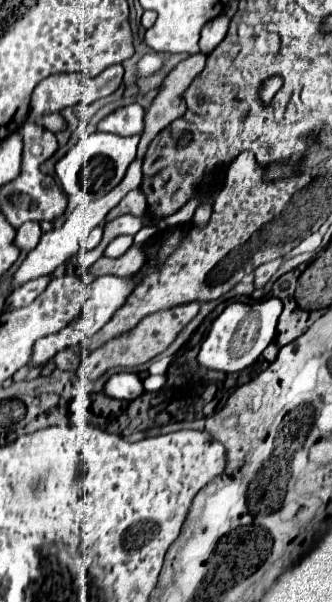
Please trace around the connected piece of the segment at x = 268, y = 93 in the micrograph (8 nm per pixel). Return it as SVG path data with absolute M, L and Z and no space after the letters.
M273 76L267 79L259 89L259 95L264 105L269 105L276 92L282 86L283 79L280 76Z

